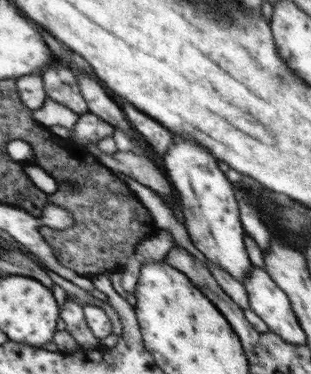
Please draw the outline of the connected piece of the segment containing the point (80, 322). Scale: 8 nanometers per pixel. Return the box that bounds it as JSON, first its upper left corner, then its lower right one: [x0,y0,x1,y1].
[62,297,100,349]

